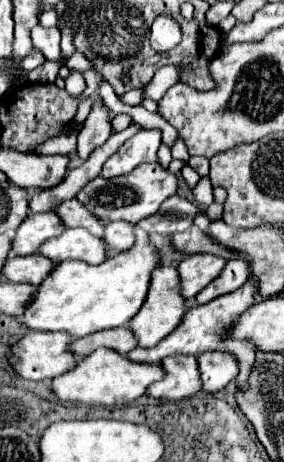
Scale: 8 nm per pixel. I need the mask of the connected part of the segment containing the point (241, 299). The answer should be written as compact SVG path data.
M249 279L243 287L239 287L237 291L231 291L223 297L217 297L213 299L211 303L205 303L205 305L195 305L189 309L189 313L185 315L185 323L179 325L177 331L173 331L169 337L165 337L165 341L157 343L153 349L133 349L129 353L129 357L133 361L141 361L141 363L161 363L165 357L169 355L179 355L179 353L185 353L185 355L199 355L203 351L229 351L233 353L237 359L239 359L239 365L241 365L241 373L237 377L237 383L241 387L247 385L247 377L251 373L251 367L253 367L253 361L255 361L255 347L253 347L253 341L239 341L235 337L229 335L229 329L235 325L235 321L241 317L241 313L245 313L253 303L255 303L255 297L257 297L257 291L259 291L259 285L257 281Z

